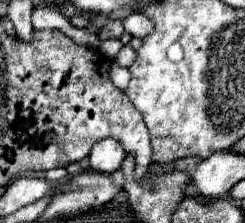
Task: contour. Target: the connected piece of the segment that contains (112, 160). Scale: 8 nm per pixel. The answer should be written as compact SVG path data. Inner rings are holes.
M102 139L98 141L88 159L90 159L90 169L98 171L98 173L114 173L120 169L122 161L124 161L126 153L122 149L122 145L114 139Z

